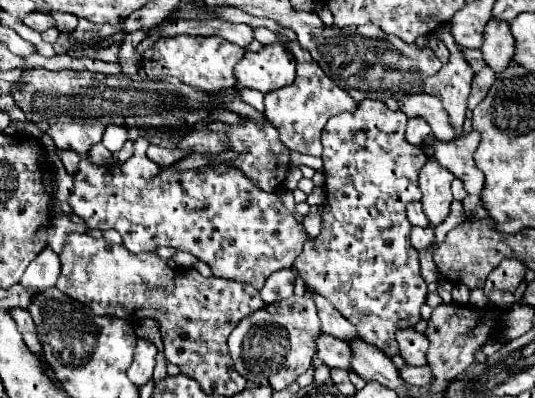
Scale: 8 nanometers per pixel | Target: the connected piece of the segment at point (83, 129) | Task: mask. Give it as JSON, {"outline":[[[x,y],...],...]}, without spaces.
{"outline":[[[74,122],[55,123],[47,129],[47,135],[53,139],[59,151],[69,149],[81,155],[79,171],[73,177],[75,185],[69,195],[69,205],[71,211],[77,217],[81,217],[91,229],[119,231],[125,247],[131,253],[153,251],[163,245],[173,247],[175,251],[187,251],[195,255],[199,261],[207,263],[215,277],[249,283],[255,289],[261,289],[271,273],[293,265],[293,261],[303,249],[303,243],[307,241],[307,235],[303,231],[303,225],[281,203],[279,195],[257,189],[251,181],[247,181],[247,177],[243,177],[243,173],[239,173],[237,169],[229,169],[225,165],[219,165],[215,169],[207,167],[201,173],[175,173],[169,167],[161,167],[147,159],[145,153],[137,153],[137,141],[133,157],[127,159],[123,165],[95,165],[89,159],[89,151],[93,145],[101,142],[104,129],[100,123]]]}

